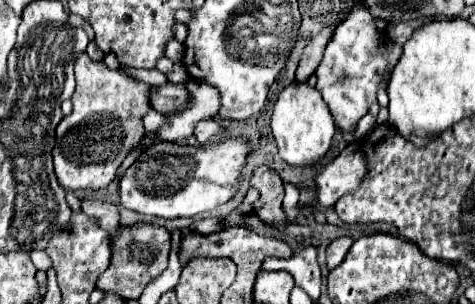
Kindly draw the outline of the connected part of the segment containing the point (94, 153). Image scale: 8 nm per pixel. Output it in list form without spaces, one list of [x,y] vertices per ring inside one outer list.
[[[88,54],[76,60],[74,72],[74,110],[56,128],[56,146],[52,150],[54,172],[64,190],[102,190],[114,180],[130,148],[144,136],[142,116],[150,110],[150,86],[126,76],[122,70],[108,70],[104,62],[92,62]]]

